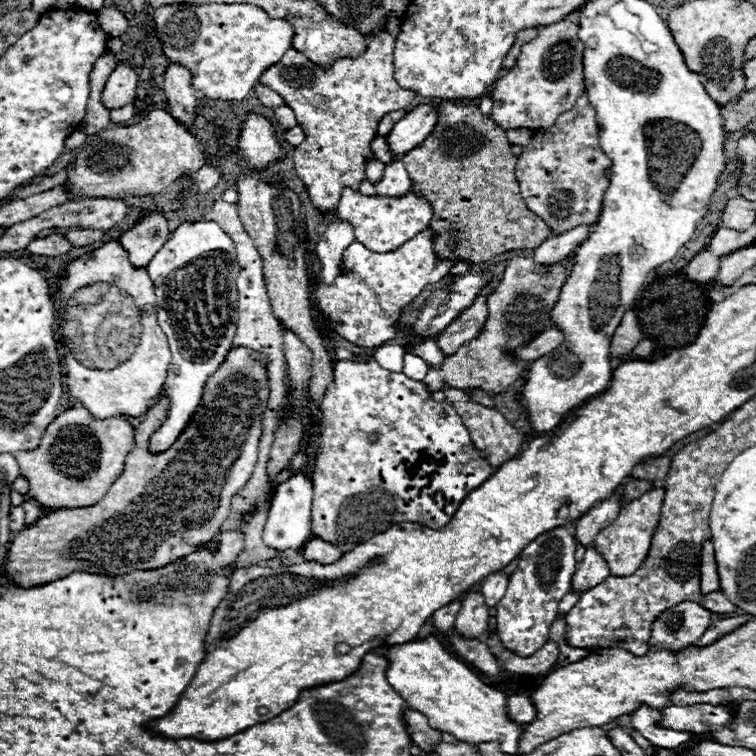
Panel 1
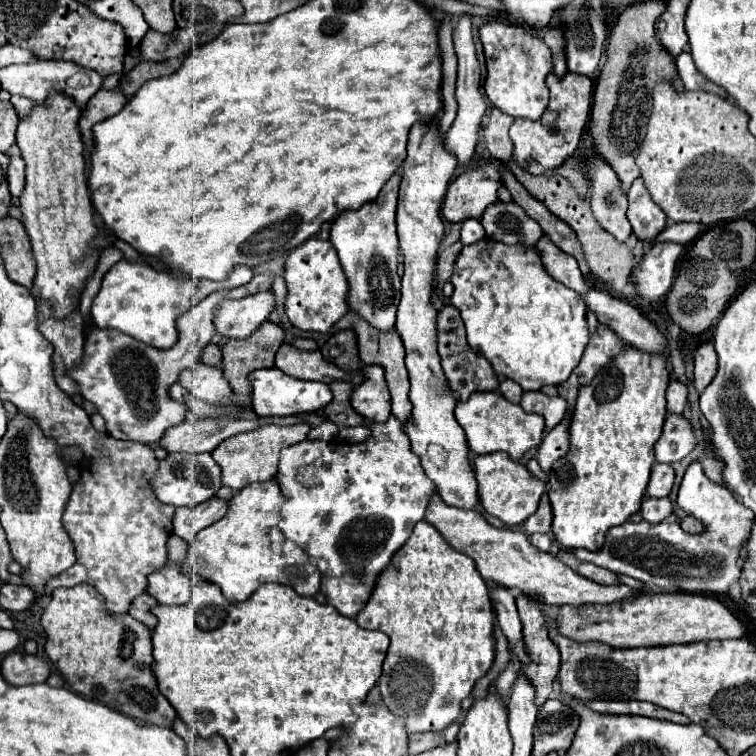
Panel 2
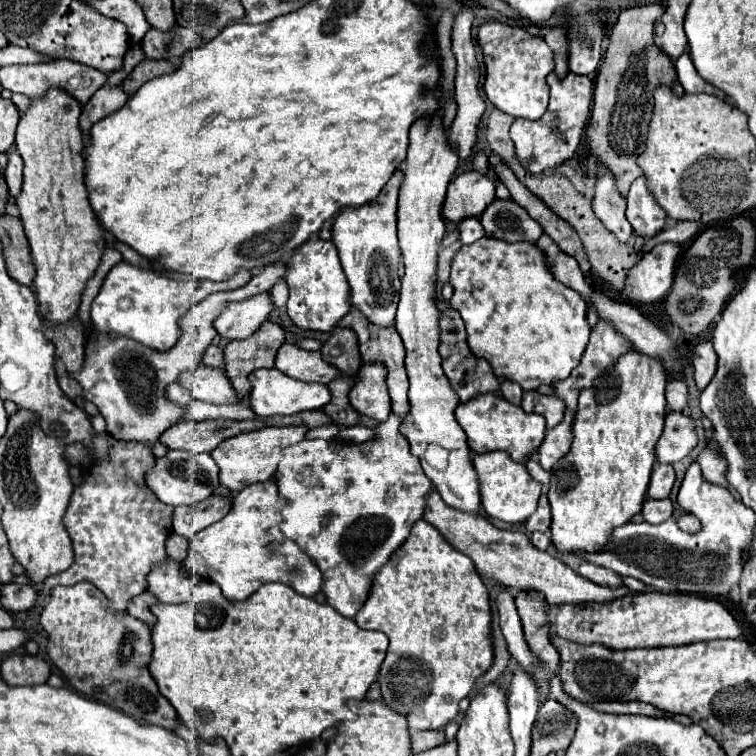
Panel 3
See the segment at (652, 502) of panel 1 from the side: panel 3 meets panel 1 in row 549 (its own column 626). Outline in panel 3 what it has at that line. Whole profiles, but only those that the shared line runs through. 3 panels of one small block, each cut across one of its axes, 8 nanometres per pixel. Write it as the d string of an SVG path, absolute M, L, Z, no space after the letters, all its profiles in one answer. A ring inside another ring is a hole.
M662 592L626 594L610 602L560 604L554 616L554 630L560 638L576 644L602 644L610 650L686 646L702 640L738 638L742 634L740 624L718 600Z

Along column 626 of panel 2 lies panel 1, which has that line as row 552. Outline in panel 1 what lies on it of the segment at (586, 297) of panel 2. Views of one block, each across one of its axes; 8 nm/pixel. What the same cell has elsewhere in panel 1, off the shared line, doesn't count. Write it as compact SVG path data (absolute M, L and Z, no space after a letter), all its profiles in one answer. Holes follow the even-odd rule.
M314 538L314 540L310 540L310 542L302 548L302 556L304 556L308 562L314 560L314 562L322 562L322 564L332 564L332 562L336 562L338 558L342 558L342 552L340 552L334 544L324 542L324 540L320 540L320 538Z

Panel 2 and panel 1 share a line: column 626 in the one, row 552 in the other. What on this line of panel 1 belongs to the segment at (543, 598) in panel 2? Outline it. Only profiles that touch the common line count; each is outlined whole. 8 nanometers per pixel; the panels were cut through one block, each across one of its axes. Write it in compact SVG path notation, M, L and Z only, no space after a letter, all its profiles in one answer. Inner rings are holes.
M588 548L584 560L578 562L578 566L576 566L576 572L572 578L572 590L582 594L582 592L598 586L600 582L604 582L604 578L608 574L610 572L608 572L606 560L594 548Z

